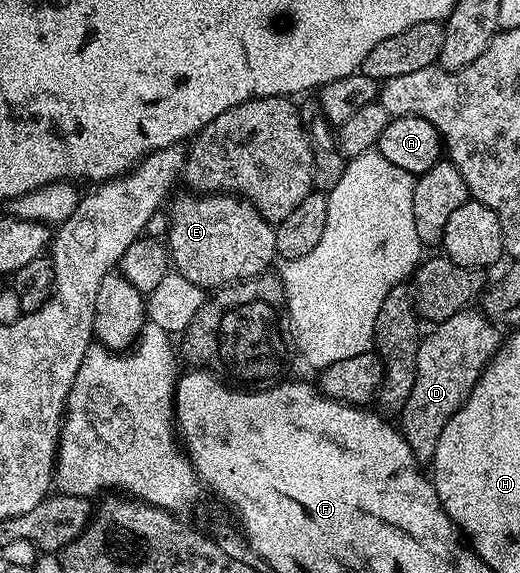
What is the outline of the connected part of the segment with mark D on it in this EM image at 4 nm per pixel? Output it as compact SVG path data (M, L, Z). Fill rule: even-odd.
M475 308L459 309L450 319L439 322L433 333L423 334L420 346L418 347L418 363L414 375L414 387L410 387L410 395L404 404L404 410L398 414L398 428L404 436L406 443L417 462L431 462L434 451L438 447L438 439L442 439L442 427L450 423L450 419L466 403L470 391L478 383L478 379L484 374L492 356L500 350L502 344L502 333L493 322L484 316L483 312Z

